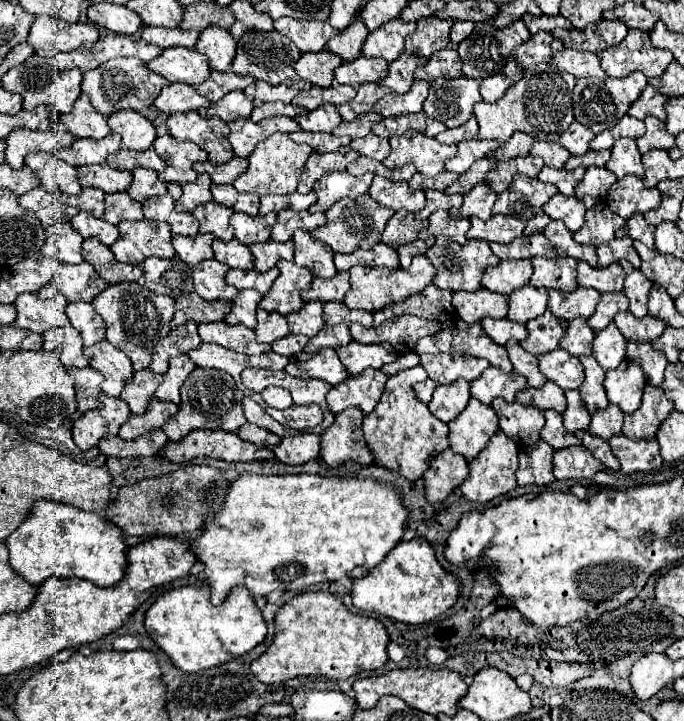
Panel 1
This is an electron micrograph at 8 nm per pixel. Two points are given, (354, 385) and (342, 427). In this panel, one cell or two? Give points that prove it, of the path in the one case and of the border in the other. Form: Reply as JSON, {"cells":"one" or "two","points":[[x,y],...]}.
{"cells":"two","points":[[334,415],[340,414],[341,412],[343,412],[343,410],[346,410],[350,407],[360,408],[360,411],[363,411],[363,414],[365,415]]}

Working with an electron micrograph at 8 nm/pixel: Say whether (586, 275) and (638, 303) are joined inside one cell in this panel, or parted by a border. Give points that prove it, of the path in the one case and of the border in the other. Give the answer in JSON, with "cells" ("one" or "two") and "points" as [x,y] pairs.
{"cells":"two","points":[[619,263],[623,267],[623,270],[625,271],[625,281],[622,291]]}

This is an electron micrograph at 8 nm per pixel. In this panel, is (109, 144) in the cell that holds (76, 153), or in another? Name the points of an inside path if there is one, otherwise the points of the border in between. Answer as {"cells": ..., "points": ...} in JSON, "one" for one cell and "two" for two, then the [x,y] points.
{"cells":"one","points":[[92,152]]}

